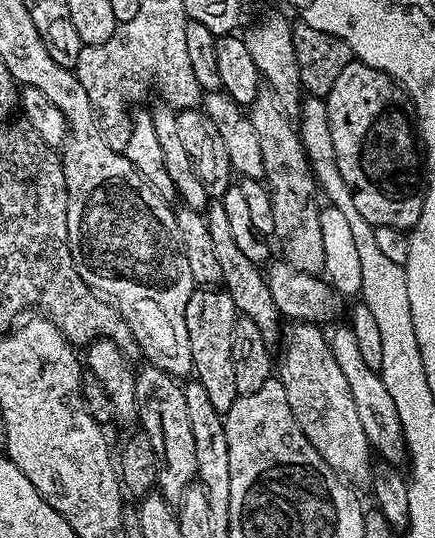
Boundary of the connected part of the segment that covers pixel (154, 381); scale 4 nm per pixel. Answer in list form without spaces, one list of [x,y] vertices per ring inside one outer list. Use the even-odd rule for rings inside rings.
[[[146,364],[143,367],[143,370],[139,369],[134,376],[136,380],[136,396],[138,397],[137,421],[142,422],[141,429],[152,440],[152,448],[156,448],[158,453],[157,489],[171,504],[178,504],[181,502],[186,489],[195,485],[198,477],[196,443],[194,443],[192,427],[188,420],[188,404],[184,401],[183,383],[156,366]]]

